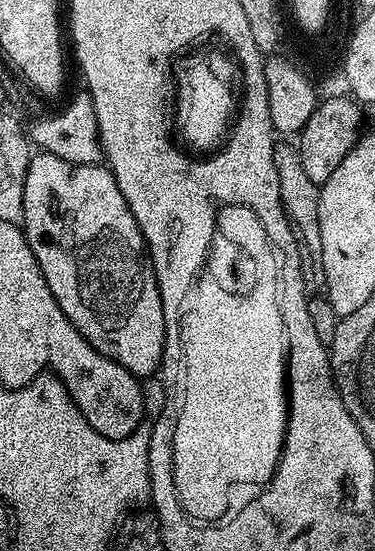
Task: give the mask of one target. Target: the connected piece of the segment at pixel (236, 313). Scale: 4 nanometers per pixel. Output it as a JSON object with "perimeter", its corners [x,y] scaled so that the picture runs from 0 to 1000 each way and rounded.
{"perimeter":[[[621,367],[584,376],[576,385],[576,428],[584,437],[595,436],[592,472],[603,481],[581,486],[573,494],[544,490],[528,499],[525,508],[507,517],[501,534],[485,539],[480,564],[485,575],[475,581],[475,604],[469,615],[480,626],[483,659],[496,659],[496,713],[485,719],[485,740],[472,742],[475,771],[469,788],[459,795],[459,853],[469,875],[469,897],[485,924],[499,936],[520,947],[547,947],[560,955],[603,955],[611,944],[624,944],[635,935],[653,931],[691,906],[693,893],[677,886],[624,886],[632,878],[688,878],[685,882],[717,880],[731,855],[741,849],[741,837],[752,831],[752,804],[763,799],[763,757],[768,753],[768,699],[763,693],[763,583],[747,570],[747,472],[736,463],[715,432],[715,425],[699,408],[699,397],[683,396],[669,377],[648,370]]]}

